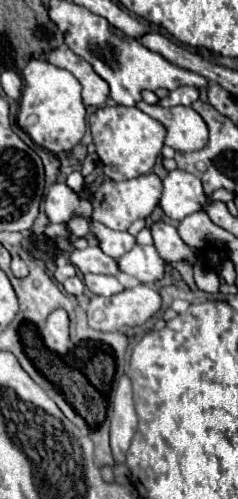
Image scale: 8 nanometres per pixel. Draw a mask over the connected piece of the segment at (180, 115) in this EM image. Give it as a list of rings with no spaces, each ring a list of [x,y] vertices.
[[[142,100],[136,106],[166,126],[168,130],[166,140],[164,140],[166,146],[180,152],[194,152],[206,146],[208,142],[206,122],[190,106],[162,108],[162,106],[150,106]]]

